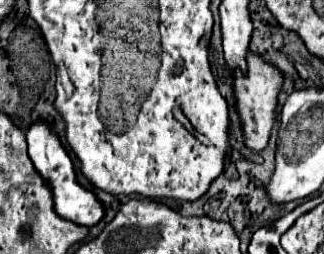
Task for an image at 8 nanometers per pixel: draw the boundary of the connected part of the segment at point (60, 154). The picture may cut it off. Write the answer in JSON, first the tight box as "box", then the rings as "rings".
{"box":[27,123,105,227],"rings":[[[31,123],[31,127],[27,127],[27,145],[29,145],[29,157],[35,165],[35,169],[41,173],[43,179],[49,181],[49,187],[53,187],[53,201],[55,201],[57,215],[63,219],[69,219],[73,223],[87,225],[87,227],[97,225],[105,215],[105,207],[95,197],[93,191],[85,189],[77,181],[73,161],[71,161],[67,149],[63,147],[59,135],[53,131],[53,125],[47,127],[47,123]]]}

